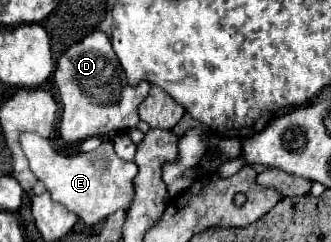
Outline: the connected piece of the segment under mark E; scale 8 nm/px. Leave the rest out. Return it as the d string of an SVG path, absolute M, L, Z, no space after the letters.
M22 133L18 141L22 147L28 147L28 165L32 173L38 177L38 181L42 181L44 187L50 191L52 199L62 203L68 211L76 213L86 225L94 225L106 219L110 213L118 209L126 211L130 207L130 201L134 197L132 179L136 177L138 167L132 161L120 159L110 141L104 141L98 149L90 153L80 153L72 157L56 153L50 141L40 137L38 133Z

